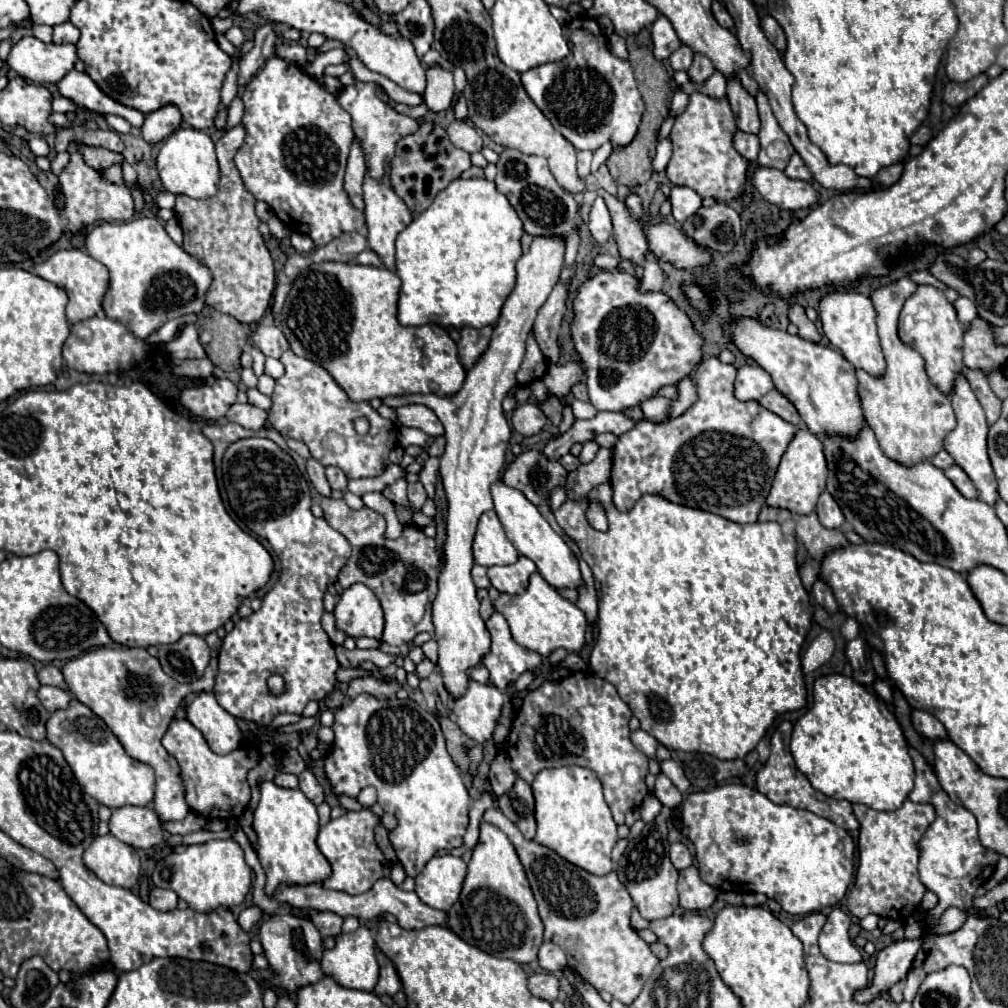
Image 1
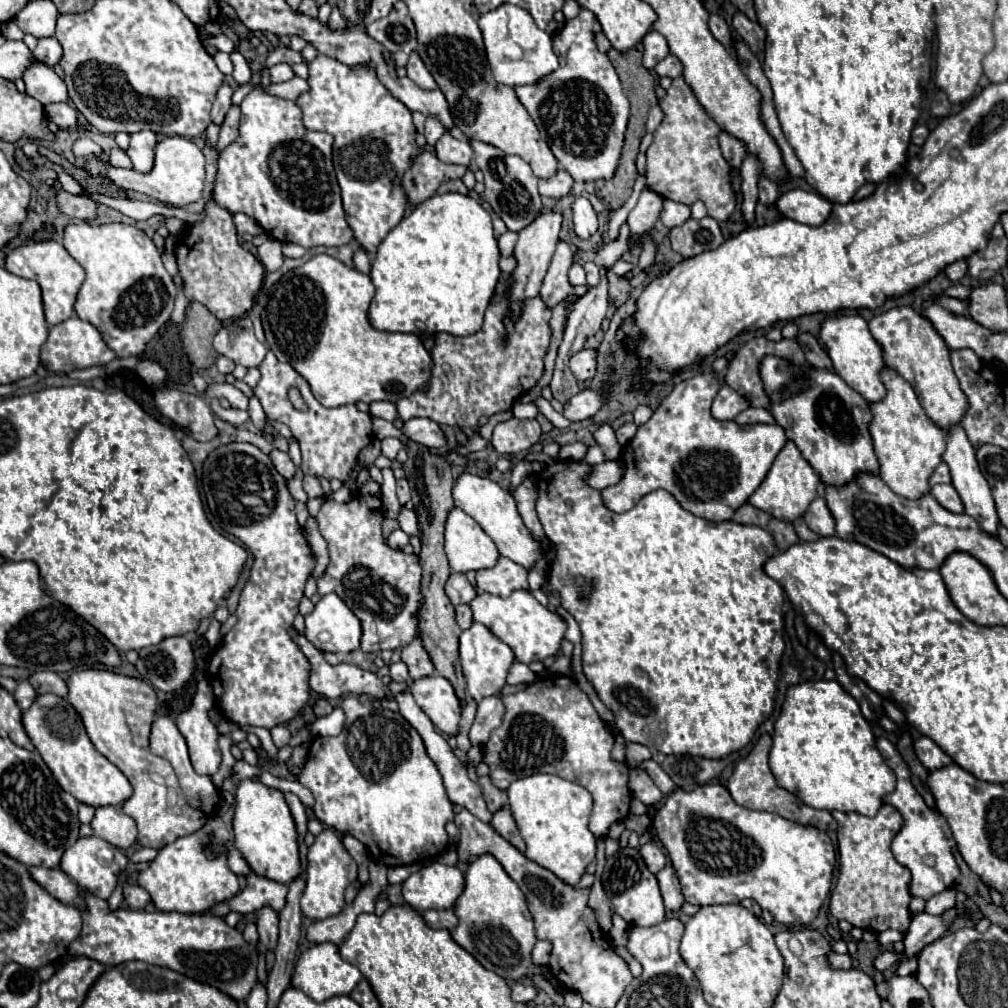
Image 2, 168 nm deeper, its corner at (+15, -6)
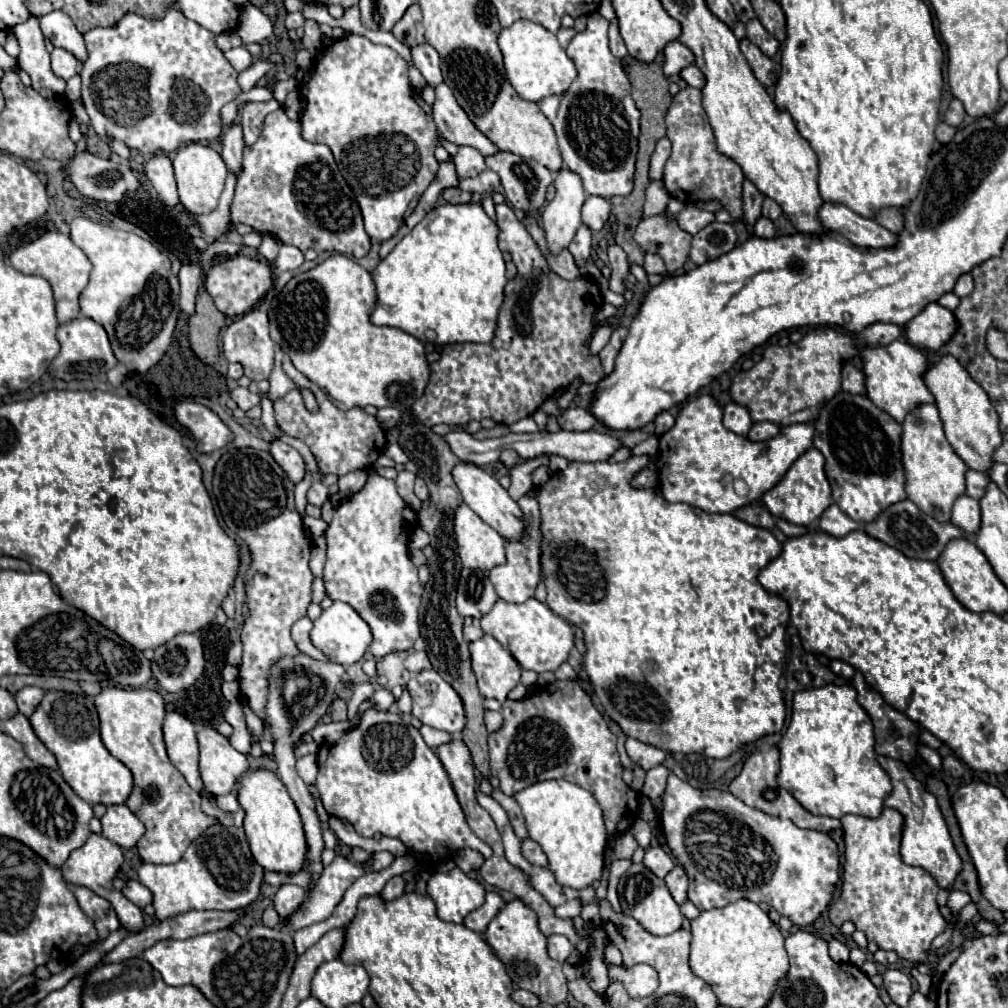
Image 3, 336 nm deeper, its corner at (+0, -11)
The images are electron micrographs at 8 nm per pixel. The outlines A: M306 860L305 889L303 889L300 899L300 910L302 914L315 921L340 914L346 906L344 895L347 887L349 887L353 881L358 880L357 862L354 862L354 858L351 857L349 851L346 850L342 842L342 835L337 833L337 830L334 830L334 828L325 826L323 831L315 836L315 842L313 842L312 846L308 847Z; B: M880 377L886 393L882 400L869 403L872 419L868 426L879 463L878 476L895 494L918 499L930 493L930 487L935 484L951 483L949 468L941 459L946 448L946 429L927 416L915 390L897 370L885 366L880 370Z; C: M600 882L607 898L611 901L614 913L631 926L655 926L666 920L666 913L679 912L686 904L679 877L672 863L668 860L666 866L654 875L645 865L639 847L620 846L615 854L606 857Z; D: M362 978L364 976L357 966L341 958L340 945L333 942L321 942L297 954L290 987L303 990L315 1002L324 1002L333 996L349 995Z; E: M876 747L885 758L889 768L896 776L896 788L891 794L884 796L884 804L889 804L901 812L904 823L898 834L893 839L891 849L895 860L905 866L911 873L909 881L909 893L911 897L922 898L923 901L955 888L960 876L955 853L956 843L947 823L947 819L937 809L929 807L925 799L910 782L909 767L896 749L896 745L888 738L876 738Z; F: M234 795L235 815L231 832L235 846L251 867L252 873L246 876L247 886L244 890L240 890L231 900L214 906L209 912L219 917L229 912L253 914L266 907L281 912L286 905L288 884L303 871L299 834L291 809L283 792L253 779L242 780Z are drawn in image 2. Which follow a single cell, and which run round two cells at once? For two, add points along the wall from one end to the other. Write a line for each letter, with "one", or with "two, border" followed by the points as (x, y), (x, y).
A: one
B: two, border (942, 463), (928, 476), (927, 483), (930, 486)
C: two, border (656, 875), (660, 896), (666, 912)
D: one
E: one
F: two, border (252, 873), (270, 879), (287, 885)

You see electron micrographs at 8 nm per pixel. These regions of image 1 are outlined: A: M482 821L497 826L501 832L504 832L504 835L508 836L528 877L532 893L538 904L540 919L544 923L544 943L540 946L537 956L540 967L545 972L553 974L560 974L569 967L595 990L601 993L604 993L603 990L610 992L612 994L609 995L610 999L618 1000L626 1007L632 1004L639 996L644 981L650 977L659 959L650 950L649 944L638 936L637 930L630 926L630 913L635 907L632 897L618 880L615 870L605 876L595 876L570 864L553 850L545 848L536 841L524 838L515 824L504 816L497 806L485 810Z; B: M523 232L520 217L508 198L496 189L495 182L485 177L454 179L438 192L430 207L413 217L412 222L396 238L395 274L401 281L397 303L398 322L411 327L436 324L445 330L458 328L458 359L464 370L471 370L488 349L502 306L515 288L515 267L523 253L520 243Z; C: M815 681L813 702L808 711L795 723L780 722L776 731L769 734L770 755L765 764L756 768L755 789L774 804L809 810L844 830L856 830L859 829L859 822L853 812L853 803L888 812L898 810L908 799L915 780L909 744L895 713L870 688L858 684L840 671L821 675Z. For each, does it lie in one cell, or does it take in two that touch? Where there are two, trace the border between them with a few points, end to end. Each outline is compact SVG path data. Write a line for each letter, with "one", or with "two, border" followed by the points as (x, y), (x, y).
A: two, border (544, 941), (553, 941), (559, 945), (566, 956), (567, 966)
B: two, border (494, 325), (478, 328), (464, 326), (459, 329)
C: two, border (793, 723), (788, 750), (795, 767), (816, 789), (835, 799), (846, 799), (852, 803)

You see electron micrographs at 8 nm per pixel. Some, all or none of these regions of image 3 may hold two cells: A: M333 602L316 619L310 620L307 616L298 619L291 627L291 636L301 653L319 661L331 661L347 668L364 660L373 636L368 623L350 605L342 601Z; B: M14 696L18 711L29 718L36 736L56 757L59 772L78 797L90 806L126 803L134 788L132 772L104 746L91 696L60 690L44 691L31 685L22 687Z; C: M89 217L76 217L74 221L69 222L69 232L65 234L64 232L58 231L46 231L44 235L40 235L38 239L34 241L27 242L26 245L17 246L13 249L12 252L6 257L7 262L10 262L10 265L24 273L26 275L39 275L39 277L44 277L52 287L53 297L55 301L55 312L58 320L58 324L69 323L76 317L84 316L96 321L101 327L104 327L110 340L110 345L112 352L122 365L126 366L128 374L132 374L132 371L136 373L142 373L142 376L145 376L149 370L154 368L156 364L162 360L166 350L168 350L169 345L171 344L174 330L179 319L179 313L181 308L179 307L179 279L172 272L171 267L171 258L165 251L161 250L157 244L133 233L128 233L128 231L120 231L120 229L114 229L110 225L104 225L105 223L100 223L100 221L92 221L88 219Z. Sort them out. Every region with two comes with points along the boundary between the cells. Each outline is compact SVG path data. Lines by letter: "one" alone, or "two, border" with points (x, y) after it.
A: two, border (313, 620), (308, 633), (309, 640), (328, 660)
B: two, border (45, 691), (38, 705), (29, 715), (29, 718)
C: two, border (68, 233), (69, 238), (85, 254), (91, 264), (88, 281), (78, 297), (81, 315)

